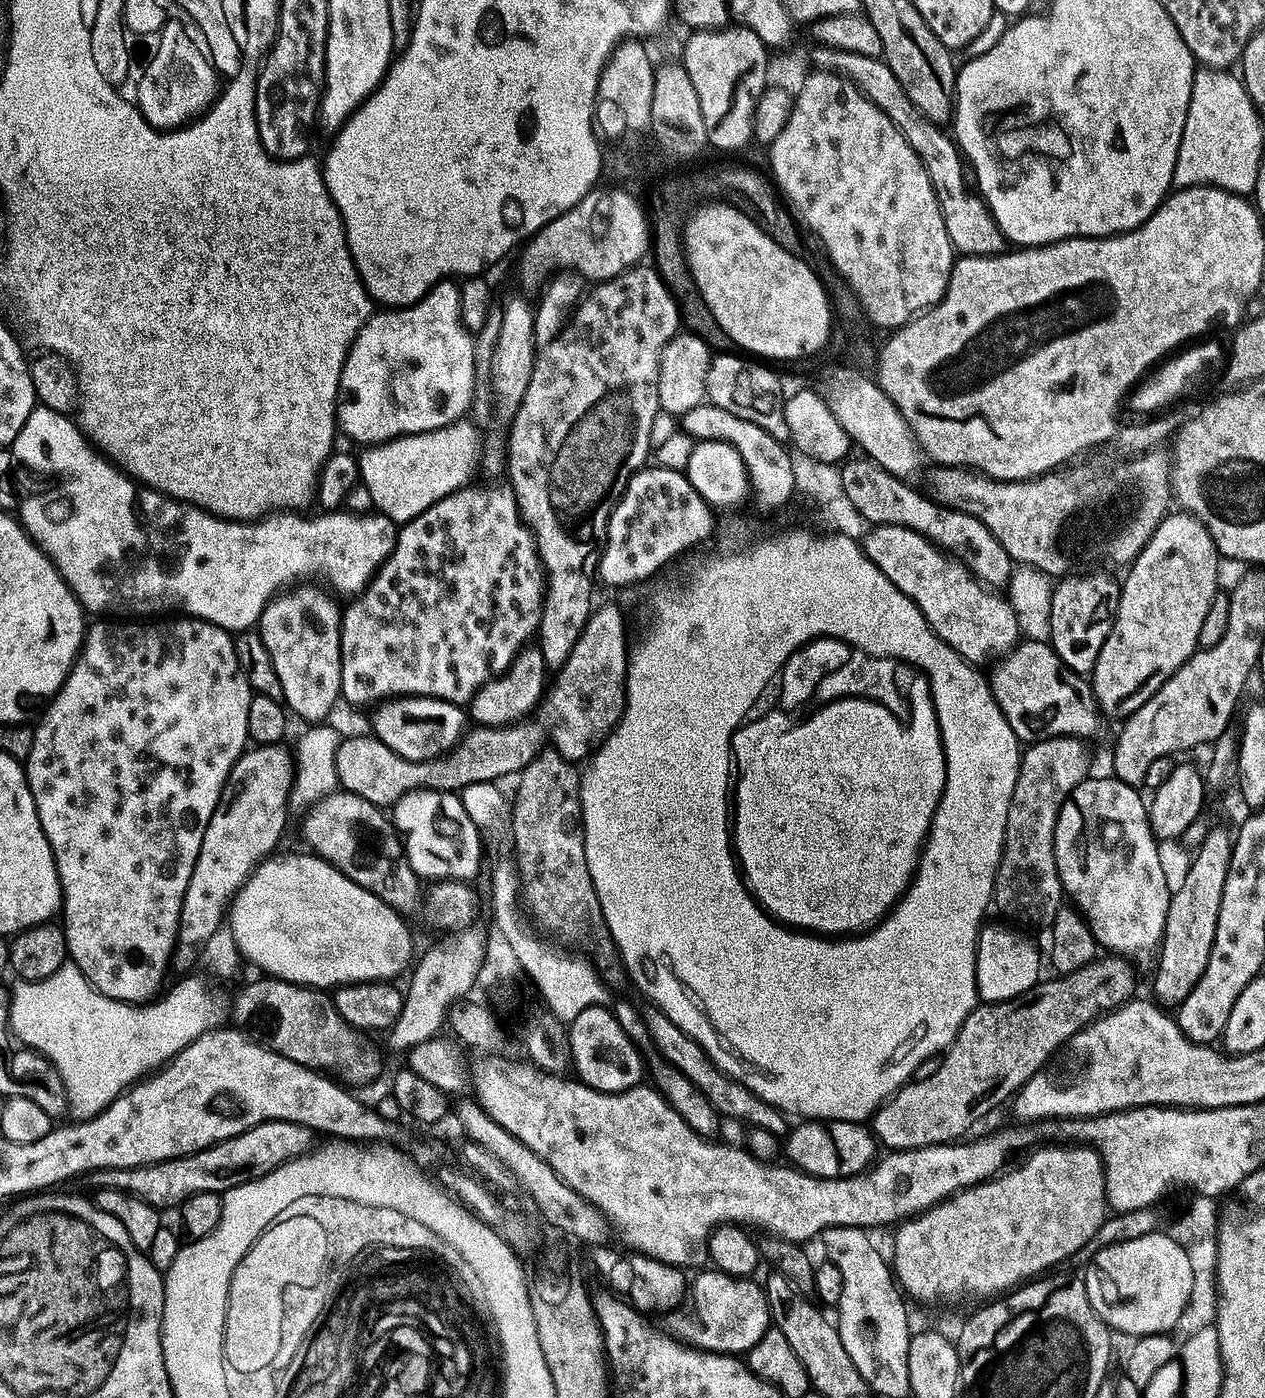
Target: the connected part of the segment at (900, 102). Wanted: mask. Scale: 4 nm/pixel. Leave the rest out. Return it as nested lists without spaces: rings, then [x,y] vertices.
[[[817,47],[816,65],[817,69],[825,72],[835,73],[843,76],[844,79],[852,81],[868,99],[875,102],[882,111],[898,126],[898,130],[906,139],[908,144],[922,158],[926,170],[930,174],[930,182],[934,182],[934,190],[938,194],[938,202],[942,206],[942,218],[946,218],[946,234],[950,234],[950,242],[957,252],[964,248],[964,212],[972,216],[972,224],[976,228],[988,228],[992,232],[992,227],[997,225],[981,197],[973,194],[968,196],[968,184],[964,181],[966,173],[966,161],[956,146],[955,139],[948,136],[943,127],[931,124],[919,110],[906,98],[898,78],[888,69],[883,59],[874,57],[862,57],[856,53],[839,52],[838,49]]]

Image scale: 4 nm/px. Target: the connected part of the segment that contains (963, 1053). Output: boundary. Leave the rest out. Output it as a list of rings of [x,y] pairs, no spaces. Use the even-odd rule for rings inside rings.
[[[1060,978],[1050,979],[1049,984],[1036,984],[1019,1003],[1016,1008],[996,1008],[996,1012],[992,1012],[990,1003],[984,1004],[988,1012],[980,1011],[978,1006],[973,1007],[956,1041],[943,1053],[939,1061],[940,1069],[929,1080],[921,1084],[909,1082],[895,1096],[885,1100],[870,1121],[871,1131],[883,1147],[885,1144],[886,1149],[892,1152],[902,1152],[919,1148],[935,1149],[940,1145],[955,1145],[963,1141],[963,1136],[975,1126],[980,1111],[988,1112],[998,1107],[1000,1100],[1007,1096],[1008,1099],[1015,1097],[1029,1080],[1045,1069],[1047,1064],[1044,1063],[1072,1035],[1081,1031],[1080,1016],[1076,1016],[1076,1000],[1060,1000]]]

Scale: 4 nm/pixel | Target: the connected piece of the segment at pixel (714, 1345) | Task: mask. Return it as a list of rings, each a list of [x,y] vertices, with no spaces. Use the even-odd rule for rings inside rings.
[[[717,1270],[709,1271],[696,1284],[696,1314],[669,1313],[666,1330],[676,1340],[700,1351],[720,1355],[747,1355],[772,1328],[767,1293],[763,1285],[754,1283],[754,1280],[733,1278]]]

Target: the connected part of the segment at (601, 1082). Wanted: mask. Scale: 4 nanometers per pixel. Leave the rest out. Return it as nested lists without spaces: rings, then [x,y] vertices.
[[[596,1005],[578,1014],[568,1026],[569,1053],[580,1082],[600,1093],[622,1093],[639,1087],[646,1078],[646,1066],[638,1046],[617,1022],[615,1013]]]

